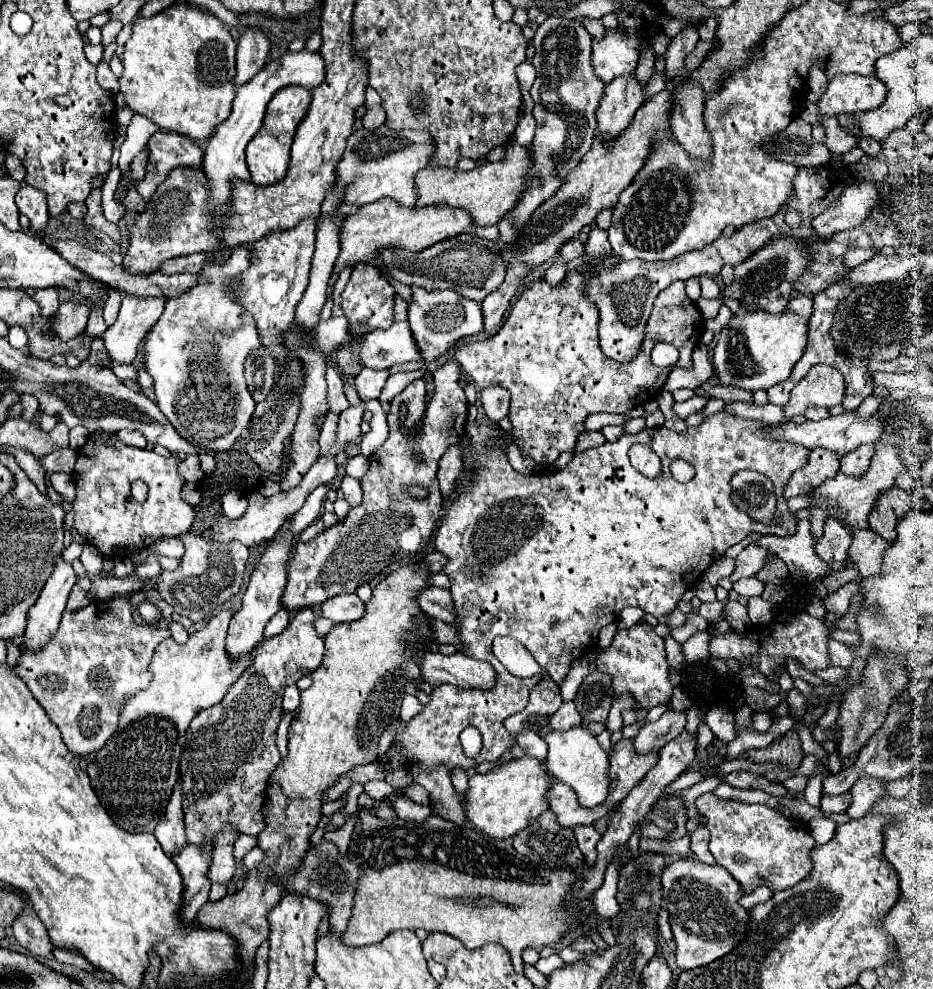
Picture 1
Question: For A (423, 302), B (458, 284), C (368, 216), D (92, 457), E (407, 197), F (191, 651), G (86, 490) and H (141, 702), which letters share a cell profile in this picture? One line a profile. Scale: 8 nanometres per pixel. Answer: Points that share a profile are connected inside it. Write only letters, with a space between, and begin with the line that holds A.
A
B
C
D G
E
F H

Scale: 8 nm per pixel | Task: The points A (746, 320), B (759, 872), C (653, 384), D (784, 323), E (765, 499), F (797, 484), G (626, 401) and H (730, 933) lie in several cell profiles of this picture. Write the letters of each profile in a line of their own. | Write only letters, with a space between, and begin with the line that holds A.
A D
B
C G
E
F
H

